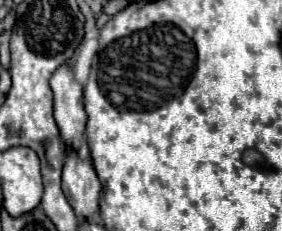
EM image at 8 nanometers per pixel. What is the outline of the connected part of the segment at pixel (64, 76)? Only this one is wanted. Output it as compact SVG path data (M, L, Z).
M61 65L51 77L53 89L53 115L63 141L71 141L81 149L87 113L83 107L83 87L75 81L71 65Z

